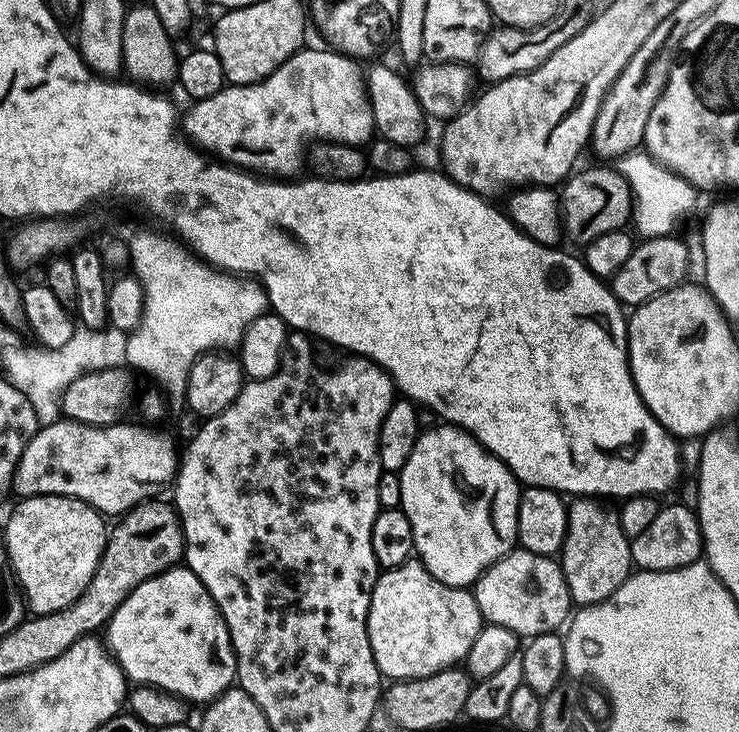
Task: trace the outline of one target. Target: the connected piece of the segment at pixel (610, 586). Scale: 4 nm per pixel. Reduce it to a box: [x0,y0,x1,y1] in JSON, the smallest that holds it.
[562,496,633,605]

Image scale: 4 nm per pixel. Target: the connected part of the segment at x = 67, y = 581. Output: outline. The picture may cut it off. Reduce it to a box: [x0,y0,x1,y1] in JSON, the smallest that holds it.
[2,494,106,616]

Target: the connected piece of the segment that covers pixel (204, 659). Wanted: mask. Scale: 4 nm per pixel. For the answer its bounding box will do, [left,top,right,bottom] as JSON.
[106,566,236,702]

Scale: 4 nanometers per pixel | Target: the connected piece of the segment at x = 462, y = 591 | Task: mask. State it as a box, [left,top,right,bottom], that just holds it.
[368,558,482,681]

